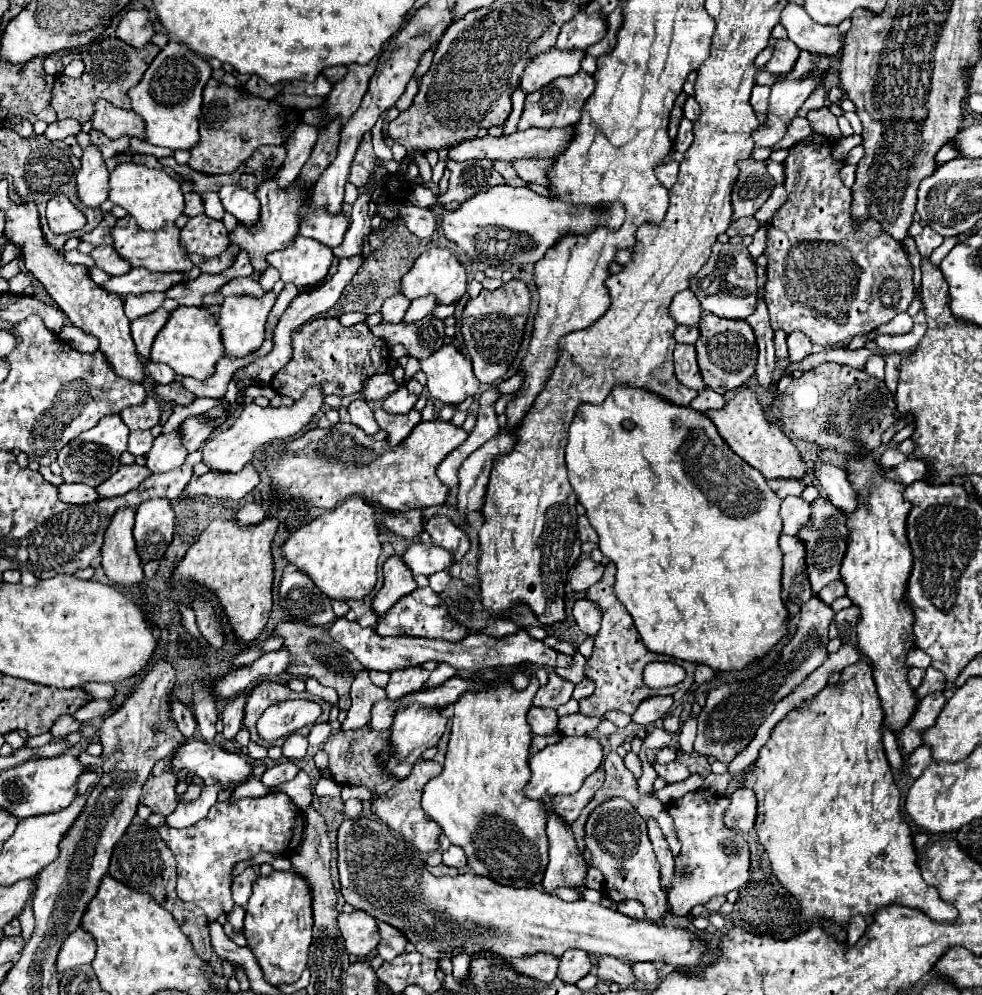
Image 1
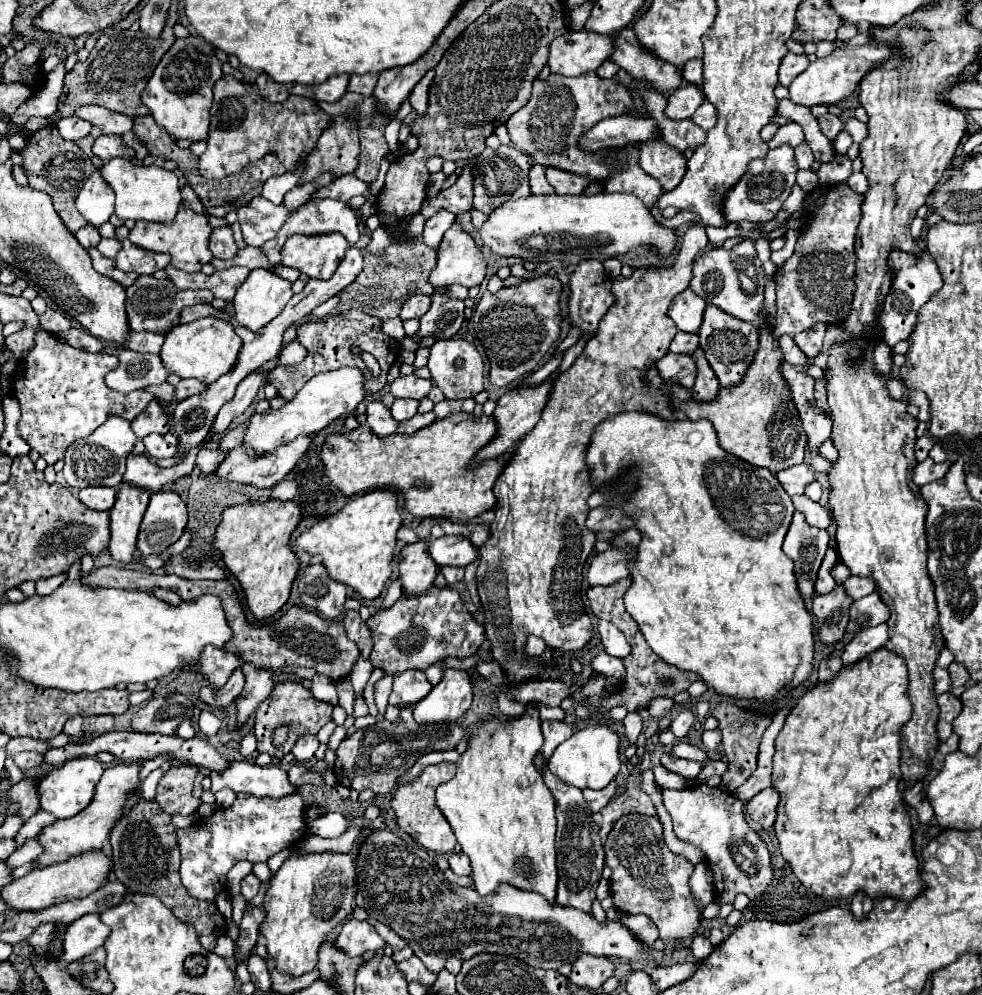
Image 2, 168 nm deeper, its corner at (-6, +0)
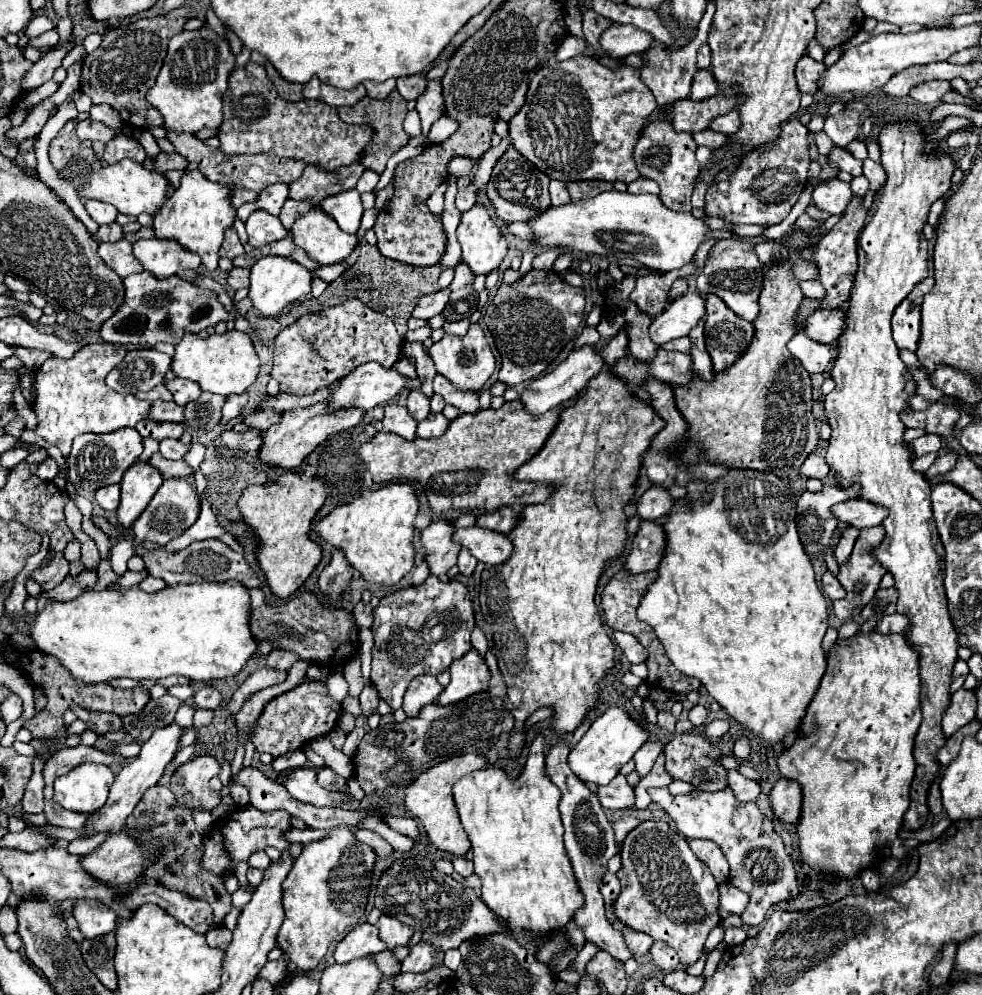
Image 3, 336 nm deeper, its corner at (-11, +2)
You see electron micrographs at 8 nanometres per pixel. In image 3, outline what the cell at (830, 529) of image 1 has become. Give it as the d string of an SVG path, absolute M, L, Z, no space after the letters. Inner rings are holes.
M826 571L826 573L822 575L822 591L824 591L830 599L844 599L844 597L846 597L844 587L838 583L838 579L836 579L830 571Z

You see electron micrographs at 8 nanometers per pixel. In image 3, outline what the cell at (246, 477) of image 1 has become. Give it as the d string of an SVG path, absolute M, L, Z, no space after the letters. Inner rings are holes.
M318 403L314 407L306 407L306 409L290 409L284 411L284 417L280 423L272 425L268 431L264 431L264 443L262 443L262 451L260 457L266 463L278 465L282 469L298 469L302 465L302 461L332 433L344 431L344 429L352 429L356 427L362 417L364 411L362 409L332 409L332 413L326 413L328 409L324 409L324 403Z

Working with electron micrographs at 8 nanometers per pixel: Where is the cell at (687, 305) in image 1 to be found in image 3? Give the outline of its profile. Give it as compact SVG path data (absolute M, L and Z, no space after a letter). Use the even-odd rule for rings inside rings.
M688 293L672 301L660 315L652 317L648 329L650 339L656 345L664 345L672 339L686 337L690 329L704 317L704 299L698 293Z

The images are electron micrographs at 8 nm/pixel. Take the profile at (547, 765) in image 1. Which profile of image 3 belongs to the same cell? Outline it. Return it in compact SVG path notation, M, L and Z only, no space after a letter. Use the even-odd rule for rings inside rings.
M610 707L590 725L582 741L570 751L568 765L582 781L596 783L596 785L608 785L618 775L620 767L628 763L646 741L648 741L648 731L644 727L640 727L624 709Z

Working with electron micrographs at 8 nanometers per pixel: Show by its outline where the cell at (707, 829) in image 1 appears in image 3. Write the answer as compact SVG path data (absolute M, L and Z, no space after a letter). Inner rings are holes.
M666 787L648 789L648 793L652 801L674 819L676 829L686 839L708 839L722 849L730 863L730 883L750 895L750 903L742 913L744 925L760 925L772 905L800 893L796 865L774 831L772 821L758 809L756 803L740 803L730 787L716 793L694 791L676 797L670 795Z

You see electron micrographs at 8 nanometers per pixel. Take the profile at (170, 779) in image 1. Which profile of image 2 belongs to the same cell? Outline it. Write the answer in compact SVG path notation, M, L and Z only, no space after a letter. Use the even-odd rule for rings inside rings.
M177 765L171 767L157 785L157 797L161 811L167 811L169 815L193 815L197 807L201 805L201 799L195 799L191 795L193 781L199 767L193 765Z

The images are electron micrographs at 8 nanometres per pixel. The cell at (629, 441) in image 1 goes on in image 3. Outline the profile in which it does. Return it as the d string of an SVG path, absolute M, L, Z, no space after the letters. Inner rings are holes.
M742 469L728 471L728 475L722 477L720 481L716 481L716 483L690 481L686 487L688 487L688 499L694 501L694 507L684 509L682 501L676 501L668 521L664 523L664 531L668 535L666 555L660 563L658 579L650 585L648 593L644 595L644 599L638 607L638 619L654 629L656 637L666 647L666 653L668 653L670 661L674 663L674 667L678 671L682 671L688 677L696 677L706 687L708 695L714 701L718 701L730 717L734 717L746 729L758 733L766 743L776 745L786 735L790 735L790 733L798 735L802 731L800 729L802 719L804 719L806 709L808 709L808 705L810 705L810 701L812 701L812 697L814 697L814 693L820 685L820 679L826 671L826 653L820 647L820 643L822 643L822 637L828 629L828 605L826 605L822 591L816 589L812 559L804 553L804 547L800 545L800 537L798 537L796 521L794 521L796 519L796 495L792 493L792 489L782 479L778 479L772 473L742 471ZM704 491L708 491L712 495L710 503L702 503Z

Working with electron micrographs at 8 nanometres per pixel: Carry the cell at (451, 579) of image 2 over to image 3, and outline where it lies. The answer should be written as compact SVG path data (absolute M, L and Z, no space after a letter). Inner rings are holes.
M462 549L462 551L460 551L460 555L458 555L458 569L460 569L462 575L470 577L472 571L474 571L474 567L476 567L476 563L478 563L476 557L472 557L472 555L468 553L468 549Z

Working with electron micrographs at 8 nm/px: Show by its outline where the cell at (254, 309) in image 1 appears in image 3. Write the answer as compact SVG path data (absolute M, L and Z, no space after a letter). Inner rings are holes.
M268 255L268 257L258 259L250 271L250 295L248 297L254 301L254 309L260 315L276 317L290 303L310 295L310 283L312 283L312 273L306 267L302 267L300 263L288 257Z

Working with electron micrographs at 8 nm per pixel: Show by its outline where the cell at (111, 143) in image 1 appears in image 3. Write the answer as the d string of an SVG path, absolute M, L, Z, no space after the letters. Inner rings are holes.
M118 135L116 139L112 139L108 145L106 145L106 151L104 151L104 161L106 163L118 163L122 159L132 159L136 163L142 163L146 159L146 153L142 149L142 145L126 135Z

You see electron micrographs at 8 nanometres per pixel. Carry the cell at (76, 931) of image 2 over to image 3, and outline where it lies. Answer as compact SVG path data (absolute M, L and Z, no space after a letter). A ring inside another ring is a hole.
M76 899L76 905L72 909L72 915L76 917L80 931L86 939L94 939L100 935L106 935L116 929L118 915L112 913L104 903L96 899Z

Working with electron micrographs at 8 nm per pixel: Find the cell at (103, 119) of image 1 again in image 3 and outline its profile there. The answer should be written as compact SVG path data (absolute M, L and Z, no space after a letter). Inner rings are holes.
M168 131L168 139L174 143L176 151L186 157L188 161L196 163L200 167L200 171L210 179L210 181L218 181L218 183L226 183L226 185L234 185L234 195L232 195L232 205L240 207L248 201L254 201L262 189L266 189L268 185L274 183L292 183L294 179L298 179L306 167L304 161L296 161L296 159L280 159L280 157L272 157L272 155L236 155L236 157L228 157L224 153L220 153L218 149L206 147L196 135L192 133L172 133Z

